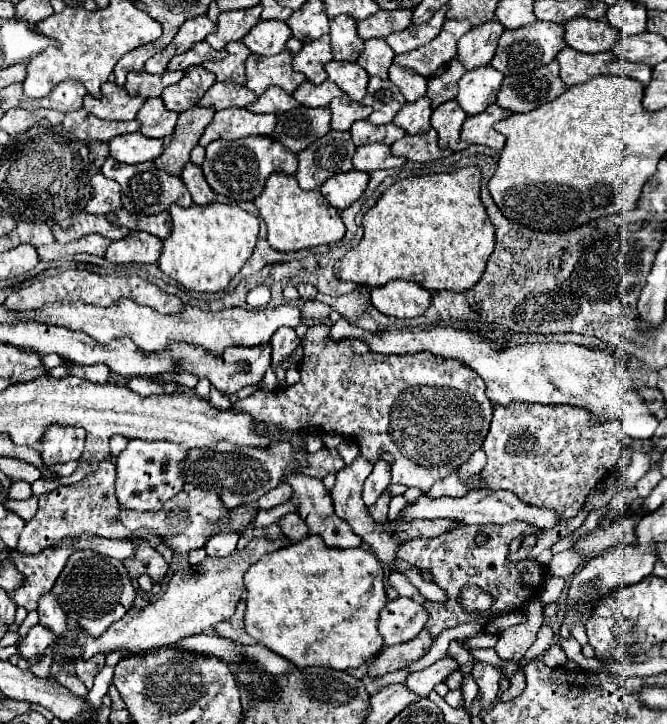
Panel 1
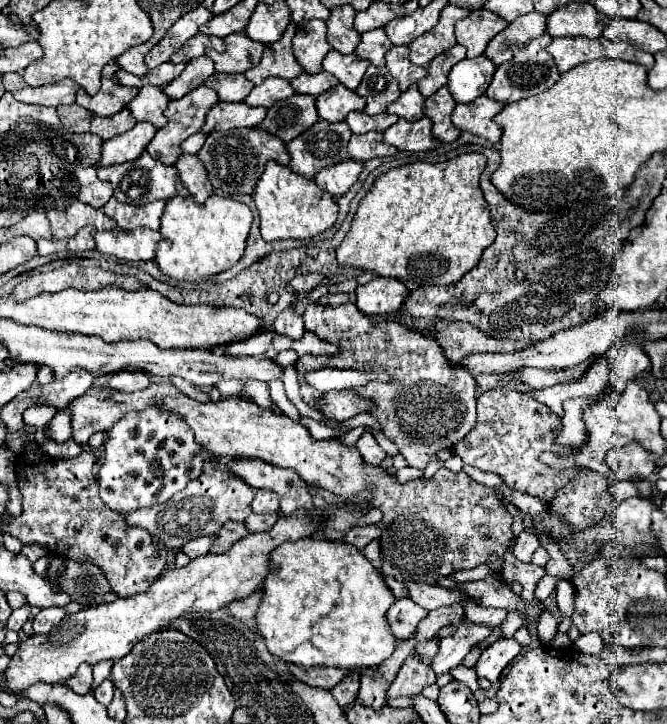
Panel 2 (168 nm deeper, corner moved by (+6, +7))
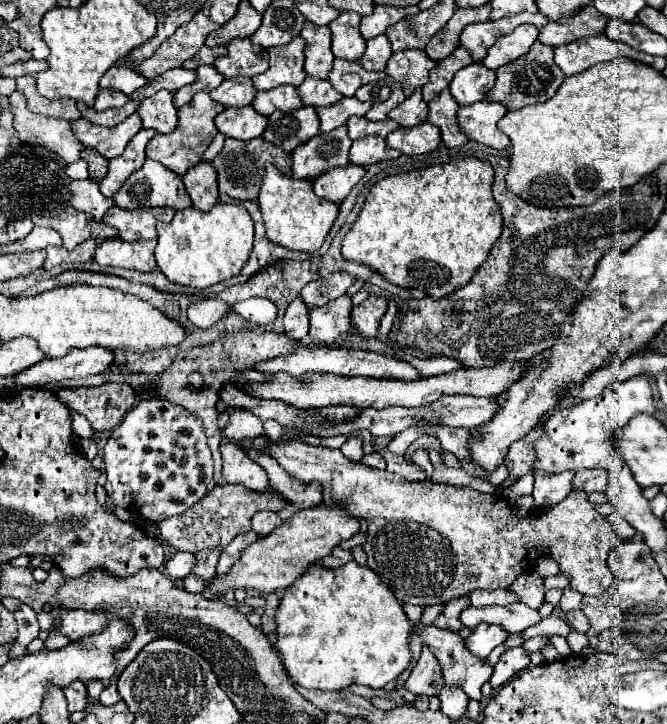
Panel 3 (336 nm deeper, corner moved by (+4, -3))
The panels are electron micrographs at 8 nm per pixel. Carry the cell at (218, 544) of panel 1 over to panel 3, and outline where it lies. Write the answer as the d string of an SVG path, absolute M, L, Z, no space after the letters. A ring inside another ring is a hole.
M175 552L169 558L169 562L165 566L165 572L169 574L169 578L181 580L187 574L191 574L193 566L195 566L195 554L191 554L191 552Z

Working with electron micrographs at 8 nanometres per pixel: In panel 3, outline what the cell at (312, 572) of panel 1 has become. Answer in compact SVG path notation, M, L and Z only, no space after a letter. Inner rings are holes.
M355 560L339 566L339 568L325 568L321 566L319 562L317 564L311 564L307 566L305 574L301 574L289 588L285 588L283 596L281 596L281 602L275 610L275 650L279 652L279 658L289 674L289 678L297 684L297 686L303 686L303 688L319 688L319 690L341 690L349 684L365 684L365 686L371 686L371 688L383 688L387 682L391 682L393 678L397 678L411 662L411 652L409 652L409 620L407 620L407 614L403 612L403 606L397 602L397 598L391 594L391 590L387 590L387 586L383 586L383 582L379 580L379 576L369 570L367 566L359 566Z

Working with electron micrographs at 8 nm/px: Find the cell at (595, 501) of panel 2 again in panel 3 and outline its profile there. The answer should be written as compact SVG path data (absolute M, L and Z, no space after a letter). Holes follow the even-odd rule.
M263 436L243 440L241 448L247 446L253 446L259 452L275 458L285 472L301 480L305 486L311 482L319 482L325 506L339 506L347 514L367 520L369 536L363 546L367 552L367 566L389 586L389 590L401 604L409 602L425 608L431 604L445 604L451 598L461 598L475 588L509 588L513 580L521 572L529 570L533 560L541 554L549 554L551 558L555 558L560 571L569 576L569 586L582 595L599 595L607 590L613 580L613 574L607 566L607 554L611 548L623 544L623 540L619 540L611 520L597 512L597 504L589 502L587 492L583 490L573 490L563 502L535 512L535 516L529 514L527 518L517 518L509 502L505 502L501 494L483 494L469 486L437 484L429 478L423 482L409 482L387 470L375 470L363 466L361 462L353 462L341 450L321 446L315 448L301 440L273 442L271 438Z

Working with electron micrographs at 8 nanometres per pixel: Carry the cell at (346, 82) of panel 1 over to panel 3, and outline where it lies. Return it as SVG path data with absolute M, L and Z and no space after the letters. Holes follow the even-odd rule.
M335 58L333 70L329 72L329 82L343 96L355 96L355 90L359 86L363 86L367 82L373 82L373 80L381 80L385 76L387 76L385 72L363 70L363 66L359 62L349 62L349 60Z

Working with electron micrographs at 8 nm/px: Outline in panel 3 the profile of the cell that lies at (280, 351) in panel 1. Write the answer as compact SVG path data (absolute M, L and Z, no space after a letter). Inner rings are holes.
M295 298L283 316L283 324L285 324L285 334L291 340L303 340L309 334L309 308L303 304L301 298Z

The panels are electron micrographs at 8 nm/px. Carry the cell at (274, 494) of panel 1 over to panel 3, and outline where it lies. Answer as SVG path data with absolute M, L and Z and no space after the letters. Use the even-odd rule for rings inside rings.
M263 510L263 512L257 512L255 516L253 516L253 530L257 532L257 534L261 534L261 536L267 536L267 534L271 534L271 530L275 530L277 526L281 526L283 524L283 520L281 520L281 516L277 514L277 512L271 512L271 510Z

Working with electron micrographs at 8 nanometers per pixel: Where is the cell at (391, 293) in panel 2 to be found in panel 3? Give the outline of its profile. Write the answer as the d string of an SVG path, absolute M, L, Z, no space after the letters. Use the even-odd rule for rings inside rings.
M371 294L363 304L353 306L351 320L359 334L363 334L365 338L375 338L385 312L387 312L387 298Z

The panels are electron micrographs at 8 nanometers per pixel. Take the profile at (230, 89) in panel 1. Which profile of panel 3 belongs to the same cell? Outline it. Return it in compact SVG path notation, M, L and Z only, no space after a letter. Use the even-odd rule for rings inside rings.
M229 78L229 80L223 80L213 92L211 92L211 98L225 106L225 108L243 108L243 106L249 106L255 98L255 88L253 88L253 82L249 78Z

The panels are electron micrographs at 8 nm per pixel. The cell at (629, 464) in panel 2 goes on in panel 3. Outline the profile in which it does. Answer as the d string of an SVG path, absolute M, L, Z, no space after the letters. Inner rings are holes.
M579 470L573 480L573 488L581 488L585 492L605 492L607 490L607 470Z

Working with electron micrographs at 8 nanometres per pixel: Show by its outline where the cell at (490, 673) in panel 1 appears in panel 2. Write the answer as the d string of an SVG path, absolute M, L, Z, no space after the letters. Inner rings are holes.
M501 638L497 642L493 642L489 648L485 648L485 652L481 654L475 670L479 676L487 678L489 682L497 682L503 668L521 654L521 646L517 640L513 638Z

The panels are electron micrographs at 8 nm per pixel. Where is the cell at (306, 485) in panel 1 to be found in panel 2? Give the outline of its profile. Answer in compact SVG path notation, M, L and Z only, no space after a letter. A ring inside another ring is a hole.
M225 460L225 466L251 488L273 490L279 496L283 514L291 514L297 508L313 510L309 484L305 484L293 470L277 468L263 460Z

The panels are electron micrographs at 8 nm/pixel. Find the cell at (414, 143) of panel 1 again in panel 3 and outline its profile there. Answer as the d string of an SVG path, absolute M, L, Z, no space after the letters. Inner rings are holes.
M423 122L413 128L397 128L385 138L385 142L389 148L399 150L401 154L417 156L433 152L441 144L441 134L439 128L429 122Z

